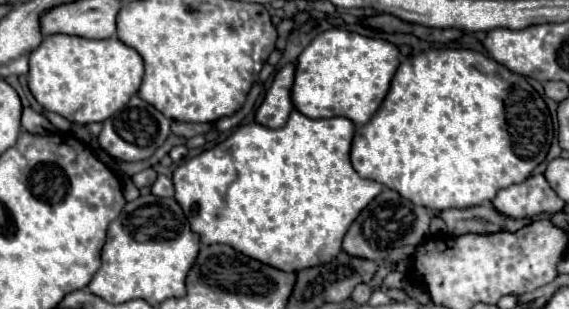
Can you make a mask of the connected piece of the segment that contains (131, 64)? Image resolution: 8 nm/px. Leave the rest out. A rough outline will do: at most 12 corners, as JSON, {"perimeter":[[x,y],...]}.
{"perimeter":[[52,34],[30,54],[46,112],[104,122],[138,92],[118,38]]}

